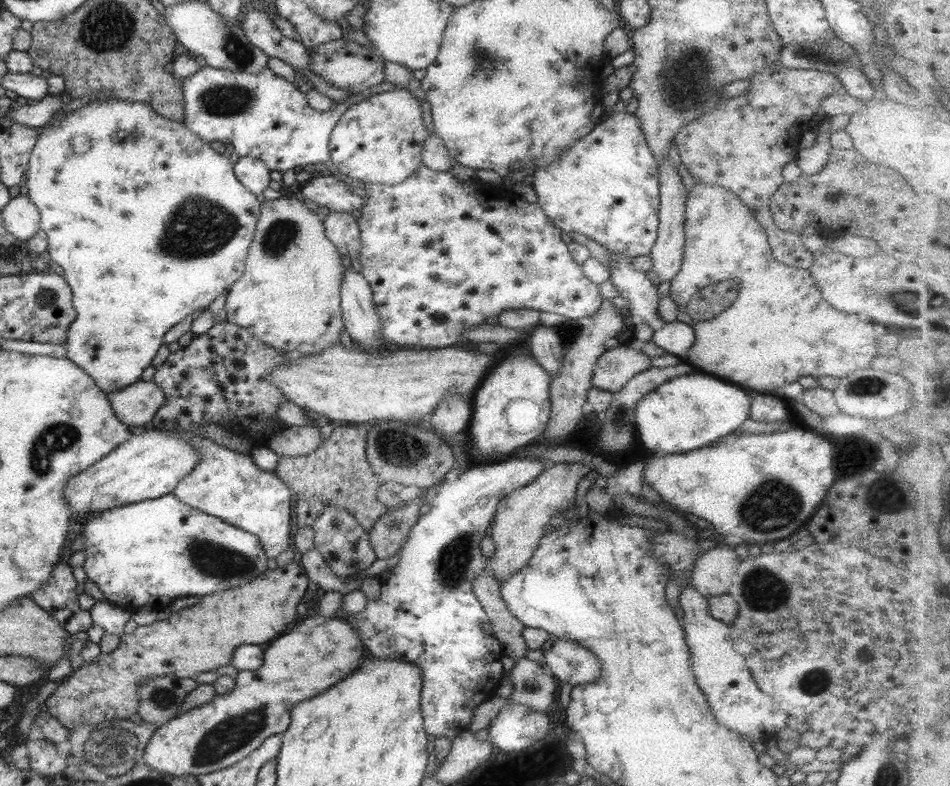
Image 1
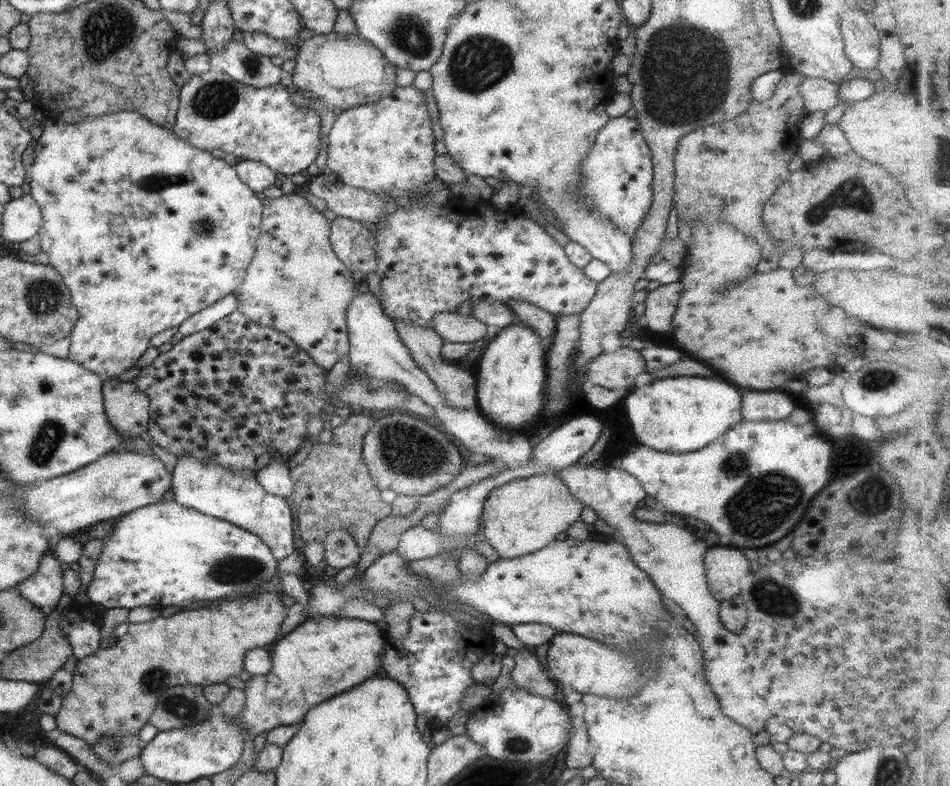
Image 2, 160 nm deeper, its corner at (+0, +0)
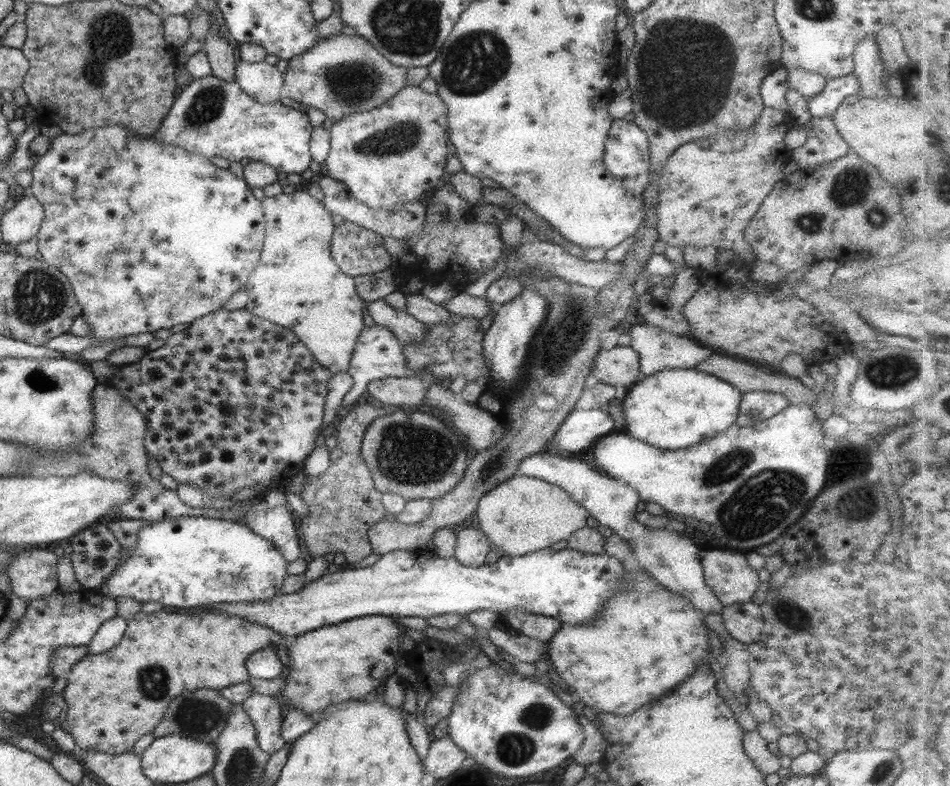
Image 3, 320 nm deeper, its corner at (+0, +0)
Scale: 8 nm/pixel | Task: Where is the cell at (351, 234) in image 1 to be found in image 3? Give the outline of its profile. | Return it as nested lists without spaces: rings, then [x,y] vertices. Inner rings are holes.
[[[349,221],[334,227],[330,257],[335,266],[350,278],[373,274],[390,266],[382,236]]]

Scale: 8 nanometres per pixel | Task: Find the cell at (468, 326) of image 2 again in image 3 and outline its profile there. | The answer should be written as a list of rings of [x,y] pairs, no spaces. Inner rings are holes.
[[[407,293],[404,295],[406,302],[406,313],[415,320],[425,325],[449,326],[453,320],[453,314],[447,312],[441,304],[430,304],[429,299],[420,293]]]

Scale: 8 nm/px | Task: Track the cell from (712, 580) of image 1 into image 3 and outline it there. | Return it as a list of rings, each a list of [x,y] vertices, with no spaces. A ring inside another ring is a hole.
[[[708,549],[700,556],[704,583],[713,591],[715,598],[723,607],[733,603],[745,603],[757,590],[757,572],[753,570],[744,554],[741,552],[722,551],[720,549]]]

